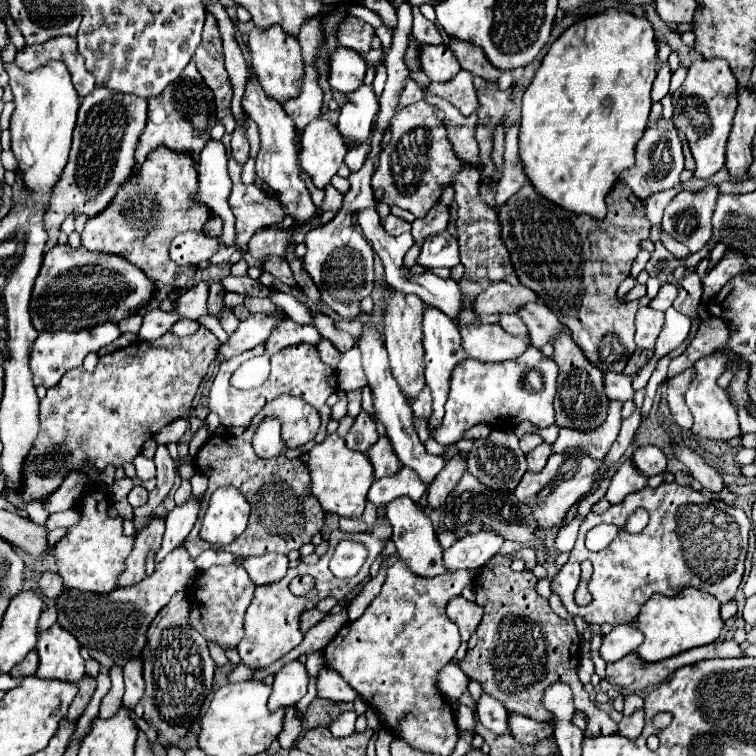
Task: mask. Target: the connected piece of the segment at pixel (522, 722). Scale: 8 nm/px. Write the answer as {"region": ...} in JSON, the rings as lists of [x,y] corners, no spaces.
{"region":[[[509,714],[509,732],[511,736],[519,742],[519,744],[529,744],[533,746],[537,740],[543,740],[543,738],[549,738],[551,736],[551,726],[549,724],[543,724],[543,722],[533,722],[525,716],[519,716],[519,714]]]}

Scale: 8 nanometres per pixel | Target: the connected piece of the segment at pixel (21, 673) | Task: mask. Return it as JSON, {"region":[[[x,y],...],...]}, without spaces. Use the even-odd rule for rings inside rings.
{"region":[[[33,648],[17,666],[13,666],[13,670],[9,672],[13,678],[25,678],[25,676],[33,676],[35,670],[39,666],[39,656],[37,656],[37,650]]]}

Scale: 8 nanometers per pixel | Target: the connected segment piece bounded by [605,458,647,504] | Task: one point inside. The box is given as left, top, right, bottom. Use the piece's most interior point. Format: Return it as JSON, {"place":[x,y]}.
{"place":[626,480]}

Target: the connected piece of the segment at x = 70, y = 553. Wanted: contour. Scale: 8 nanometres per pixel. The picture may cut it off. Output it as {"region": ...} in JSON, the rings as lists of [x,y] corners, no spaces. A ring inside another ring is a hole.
{"region":[[[91,490],[83,496],[83,502],[81,502],[81,514],[83,518],[79,520],[77,526],[69,528],[69,534],[59,540],[53,548],[53,556],[57,558],[57,564],[59,564],[59,574],[61,578],[65,580],[67,586],[71,588],[77,588],[81,592],[111,592],[117,584],[117,576],[121,574],[121,568],[125,566],[125,558],[129,556],[131,548],[133,548],[133,536],[125,536],[123,534],[123,526],[121,526],[121,518],[111,518],[107,516],[107,508],[111,504],[107,502],[107,494],[101,492],[101,490]]]}

